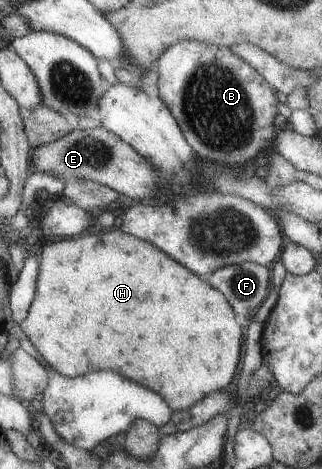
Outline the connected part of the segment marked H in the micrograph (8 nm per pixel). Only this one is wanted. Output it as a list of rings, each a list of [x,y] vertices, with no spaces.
[[[117,228],[111,232],[105,232],[105,234],[85,234],[85,236],[81,234],[78,237],[58,242],[48,242],[41,252],[39,262],[35,296],[28,310],[28,315],[19,325],[31,344],[39,351],[40,360],[60,375],[75,378],[93,371],[111,370],[111,372],[123,374],[125,378],[136,383],[139,382],[141,386],[147,386],[149,390],[155,391],[166,399],[167,406],[173,412],[191,408],[210,392],[229,387],[231,380],[235,378],[237,362],[241,356],[239,346],[241,346],[243,334],[241,334],[241,326],[235,322],[234,307],[230,305],[230,301],[225,298],[222,291],[212,287],[204,278],[196,275],[194,271],[190,271],[166,252],[159,250],[159,247],[156,247],[154,243],[137,238],[135,235]]]

